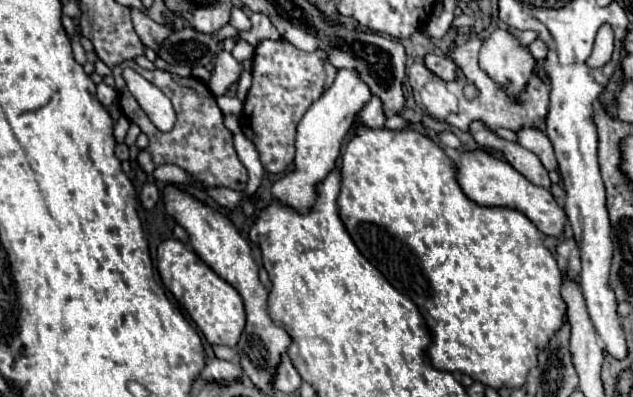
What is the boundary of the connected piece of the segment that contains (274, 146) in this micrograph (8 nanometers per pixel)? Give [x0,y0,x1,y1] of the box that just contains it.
[240,38,326,174]

